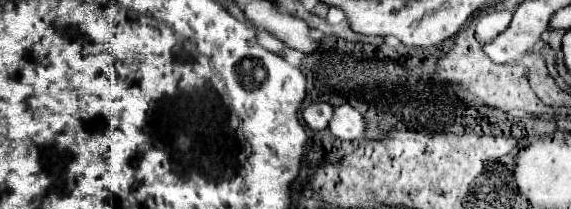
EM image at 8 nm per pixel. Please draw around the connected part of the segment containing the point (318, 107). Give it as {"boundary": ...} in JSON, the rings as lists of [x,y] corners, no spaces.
{"boundary":[[[311,102],[301,112],[305,124],[309,124],[311,130],[327,128],[327,122],[329,122],[331,114],[333,114],[333,106],[329,106],[327,102]]]}

